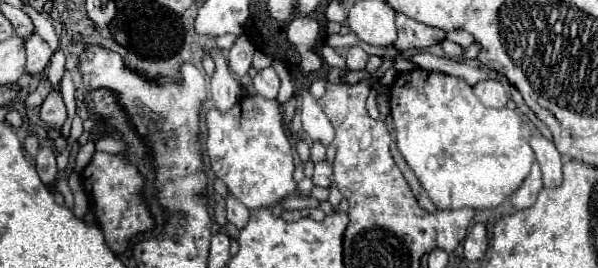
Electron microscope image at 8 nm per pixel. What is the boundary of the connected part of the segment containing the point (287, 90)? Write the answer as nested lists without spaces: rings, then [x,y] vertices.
[[[274,60],[272,66],[274,67],[277,74],[279,74],[281,81],[277,100],[282,104],[290,100],[295,95],[294,86],[292,84],[289,71],[285,69],[285,65],[283,65],[283,63],[279,63],[279,61]]]

